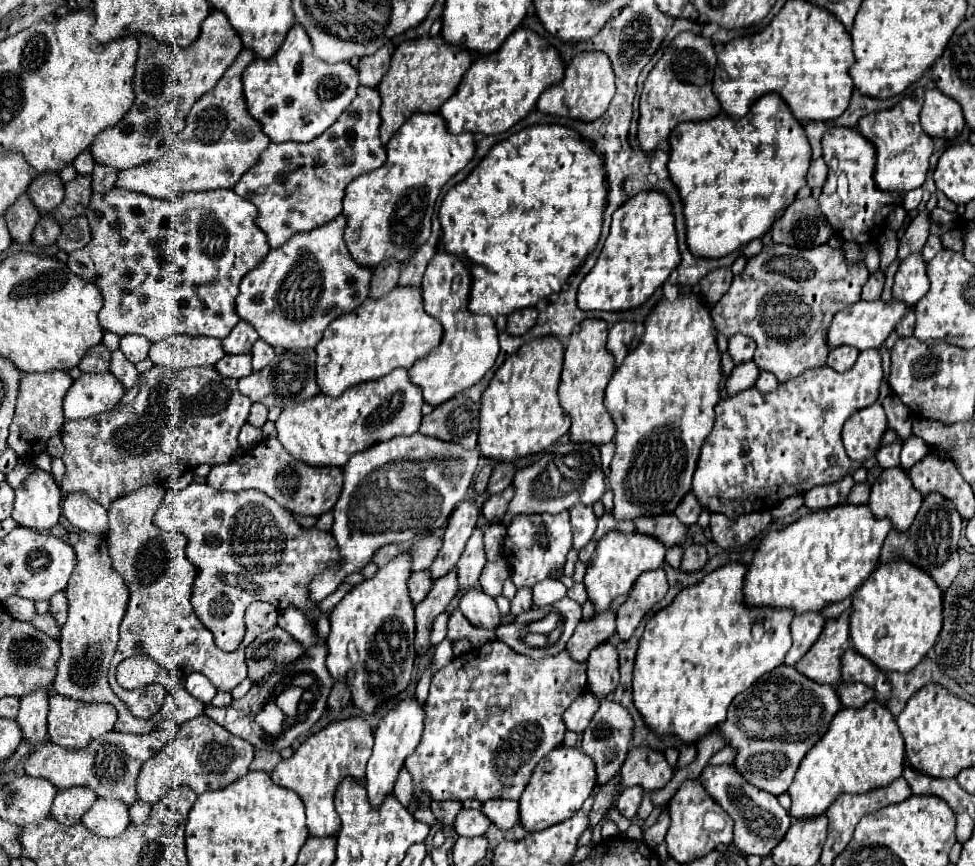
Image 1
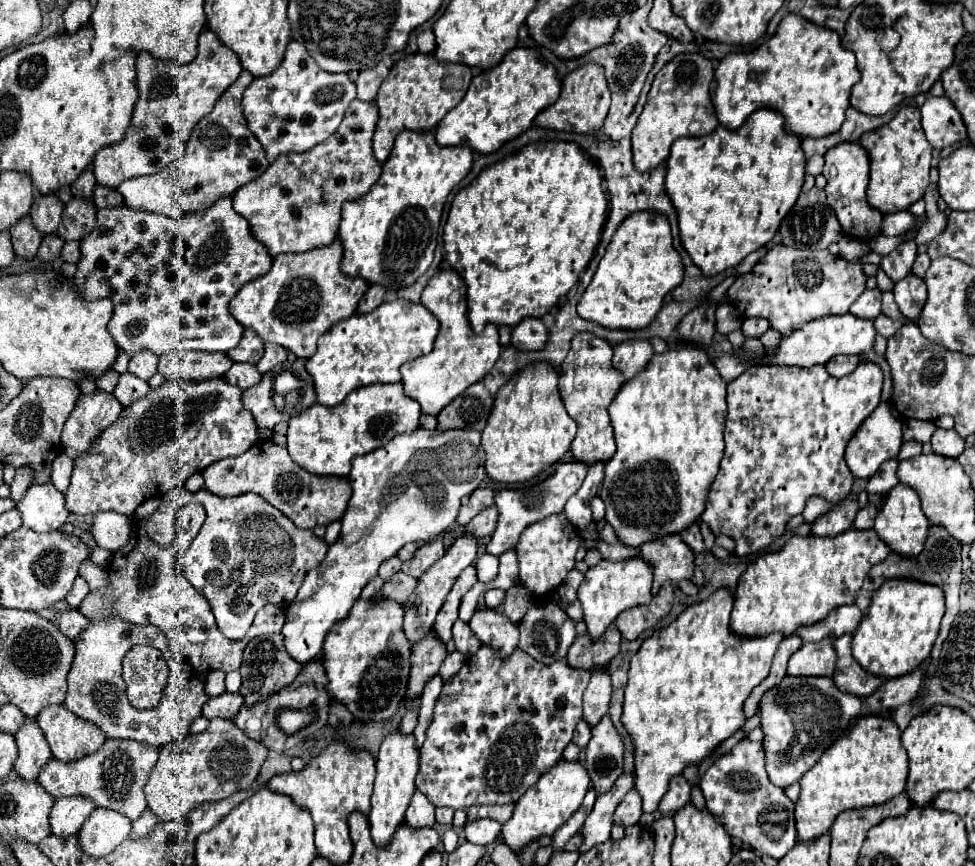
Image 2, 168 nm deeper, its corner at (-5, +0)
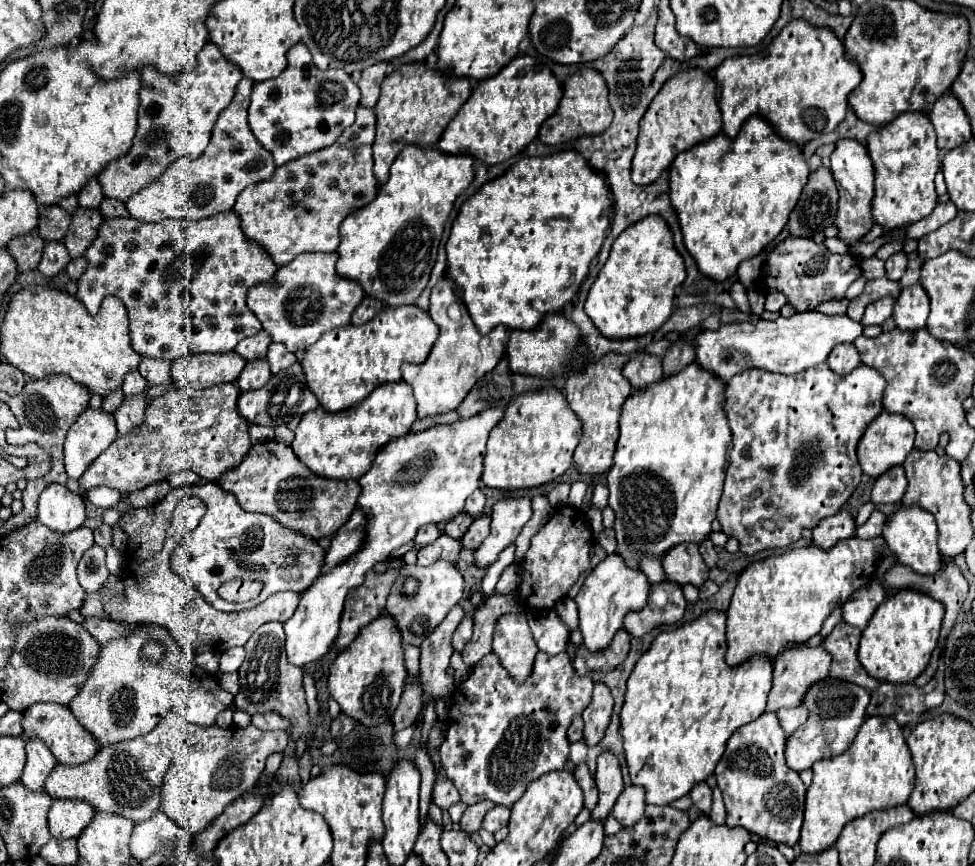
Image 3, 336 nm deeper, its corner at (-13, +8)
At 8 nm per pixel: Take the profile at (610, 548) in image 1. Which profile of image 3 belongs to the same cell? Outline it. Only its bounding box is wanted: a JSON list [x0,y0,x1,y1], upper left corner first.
[576,555,650,653]

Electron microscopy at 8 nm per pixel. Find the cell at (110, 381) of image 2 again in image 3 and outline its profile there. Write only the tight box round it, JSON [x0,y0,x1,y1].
[102,389,124,413]

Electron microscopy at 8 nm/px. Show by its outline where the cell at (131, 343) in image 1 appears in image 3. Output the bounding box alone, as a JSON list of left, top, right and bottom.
[138,357,170,387]

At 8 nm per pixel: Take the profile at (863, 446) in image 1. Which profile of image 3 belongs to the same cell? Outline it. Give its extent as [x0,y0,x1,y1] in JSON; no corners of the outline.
[858,411,914,477]

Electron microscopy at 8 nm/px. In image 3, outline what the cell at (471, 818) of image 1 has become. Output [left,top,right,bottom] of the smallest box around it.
[482,805,510,833]

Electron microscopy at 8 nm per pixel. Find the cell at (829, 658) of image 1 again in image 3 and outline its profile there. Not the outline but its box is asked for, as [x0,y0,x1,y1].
[766,647,832,711]

